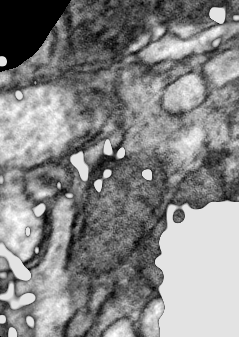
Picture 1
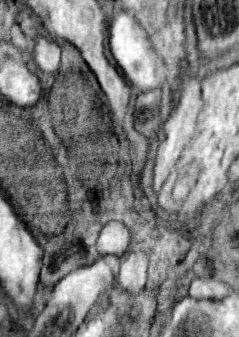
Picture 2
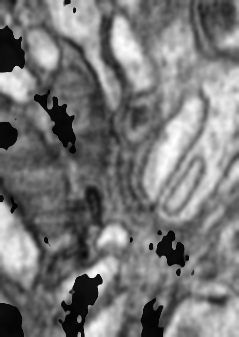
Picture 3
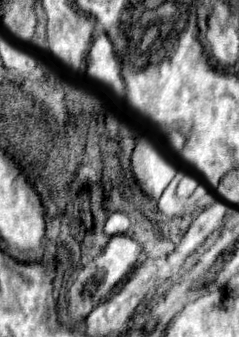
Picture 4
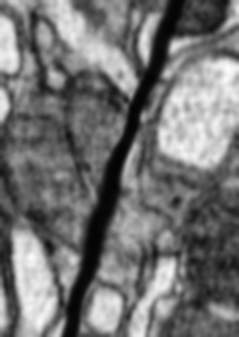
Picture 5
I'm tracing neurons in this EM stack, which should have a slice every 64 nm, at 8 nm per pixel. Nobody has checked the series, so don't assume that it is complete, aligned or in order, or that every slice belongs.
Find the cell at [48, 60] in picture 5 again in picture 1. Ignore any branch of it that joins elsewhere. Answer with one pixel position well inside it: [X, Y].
[83, 320]

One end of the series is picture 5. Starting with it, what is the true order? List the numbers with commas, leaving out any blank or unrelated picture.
5, 1, 2, 3, 4

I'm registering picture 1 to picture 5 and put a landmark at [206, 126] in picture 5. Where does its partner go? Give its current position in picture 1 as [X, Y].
[21, 117]

